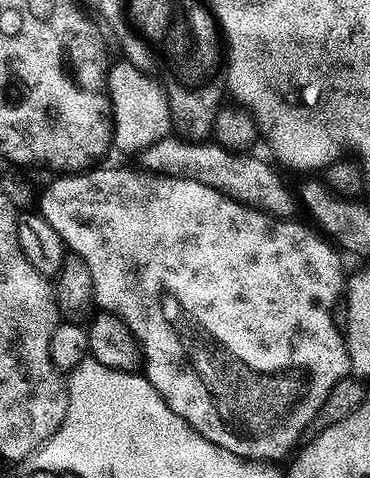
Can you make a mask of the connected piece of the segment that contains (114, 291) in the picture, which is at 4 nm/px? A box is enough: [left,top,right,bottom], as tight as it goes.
[38,165,350,460]

